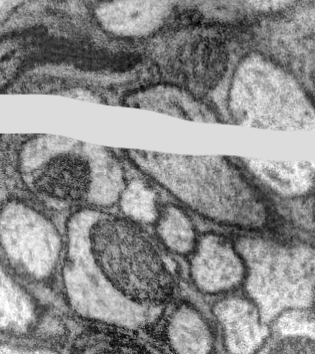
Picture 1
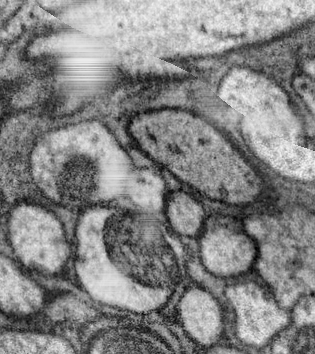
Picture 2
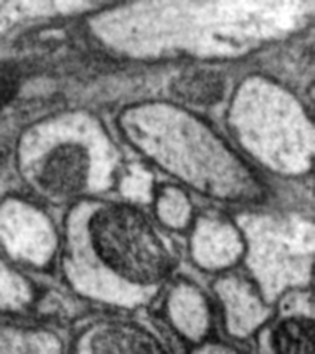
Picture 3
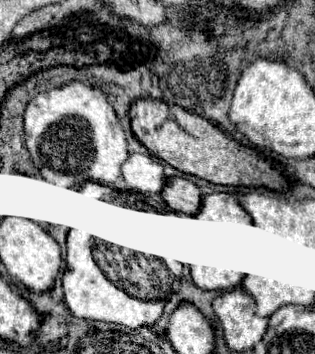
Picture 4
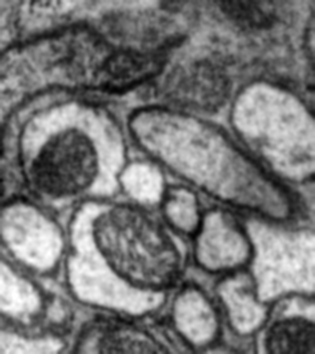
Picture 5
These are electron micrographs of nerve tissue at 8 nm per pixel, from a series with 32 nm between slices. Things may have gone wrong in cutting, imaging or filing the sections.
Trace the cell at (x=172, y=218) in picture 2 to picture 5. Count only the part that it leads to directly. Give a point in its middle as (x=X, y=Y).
(x=182, y=210)

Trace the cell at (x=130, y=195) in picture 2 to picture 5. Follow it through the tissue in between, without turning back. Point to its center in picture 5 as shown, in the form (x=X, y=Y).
(x=143, y=181)

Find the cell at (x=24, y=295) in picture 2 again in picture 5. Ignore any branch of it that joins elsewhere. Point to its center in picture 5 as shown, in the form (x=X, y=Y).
(x=14, y=297)

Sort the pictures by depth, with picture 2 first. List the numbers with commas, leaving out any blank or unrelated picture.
2, 3, 1, 4, 5

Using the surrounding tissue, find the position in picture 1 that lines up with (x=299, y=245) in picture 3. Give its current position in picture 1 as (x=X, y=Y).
(x=298, y=266)

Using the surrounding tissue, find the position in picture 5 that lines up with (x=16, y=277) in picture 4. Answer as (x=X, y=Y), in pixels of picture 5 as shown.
(x=18, y=259)

